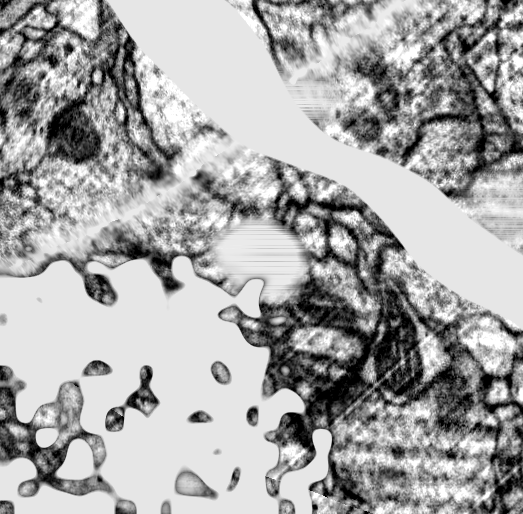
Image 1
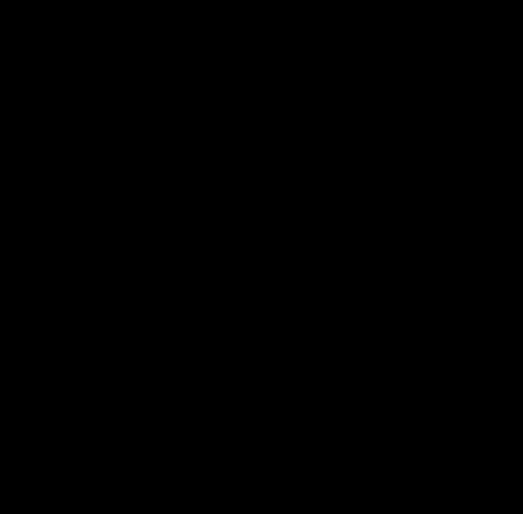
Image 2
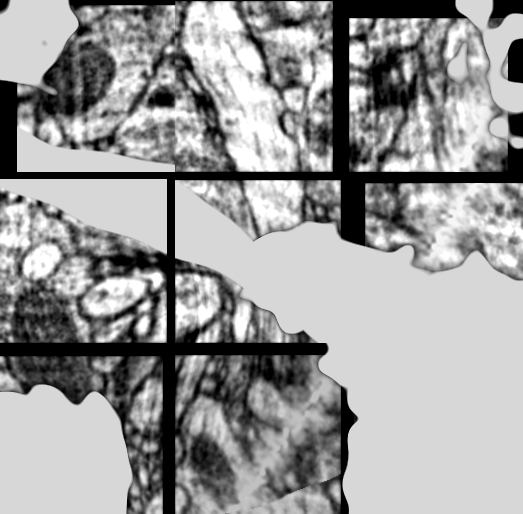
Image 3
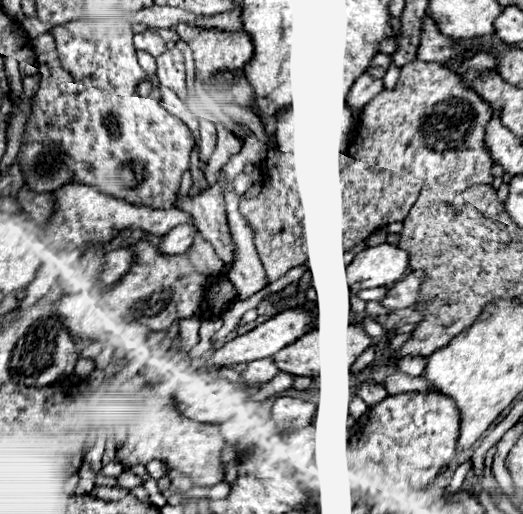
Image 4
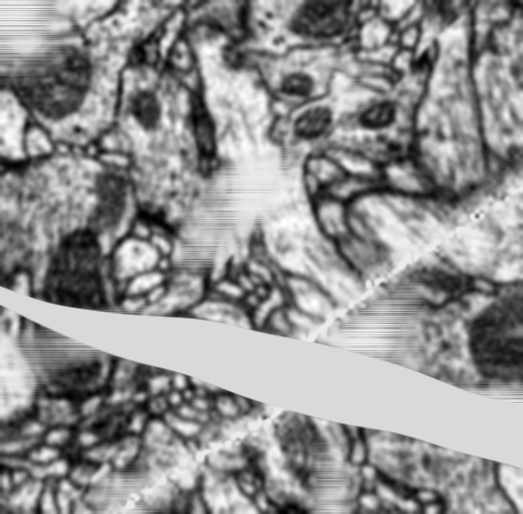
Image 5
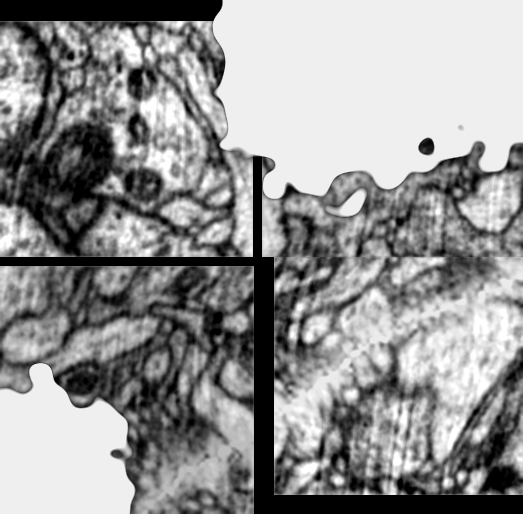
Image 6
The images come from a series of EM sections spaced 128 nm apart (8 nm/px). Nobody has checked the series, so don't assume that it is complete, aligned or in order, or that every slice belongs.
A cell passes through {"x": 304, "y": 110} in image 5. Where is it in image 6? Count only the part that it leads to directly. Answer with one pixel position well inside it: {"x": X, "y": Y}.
{"x": 92, "y": 148}

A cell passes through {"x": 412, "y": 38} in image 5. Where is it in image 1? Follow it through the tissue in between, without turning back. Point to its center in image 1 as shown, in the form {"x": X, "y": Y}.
{"x": 493, "y": 122}

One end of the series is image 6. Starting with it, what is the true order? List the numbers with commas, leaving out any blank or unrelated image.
6, 4, 1, 3, 5

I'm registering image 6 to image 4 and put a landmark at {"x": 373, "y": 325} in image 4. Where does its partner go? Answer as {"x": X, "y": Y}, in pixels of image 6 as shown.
{"x": 384, "y": 293}

